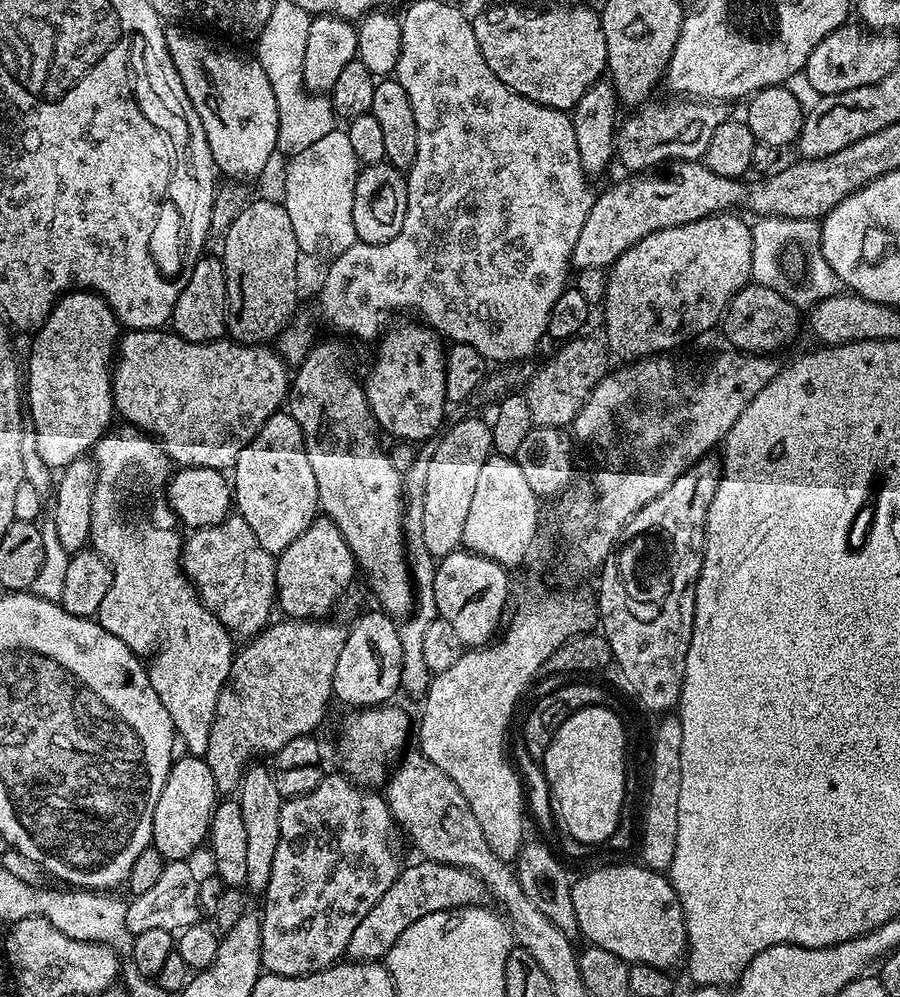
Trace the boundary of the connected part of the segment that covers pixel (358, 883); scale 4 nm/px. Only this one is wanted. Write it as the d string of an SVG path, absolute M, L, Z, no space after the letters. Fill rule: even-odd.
M325 774L310 790L301 796L289 796L282 806L282 834L278 837L278 850L274 853L274 867L270 870L270 882L266 890L262 893L264 900L264 912L260 916L260 929L262 930L262 946L260 947L260 966L265 973L274 976L309 976L315 972L320 972L323 968L331 968L347 953L350 937L354 935L354 930L358 922L370 911L374 902L394 886L394 878L398 878L402 861L396 853L396 832L398 825L392 819L392 811L388 808L388 802L383 795L372 790L365 790L358 784L353 784L347 776L343 774Z

